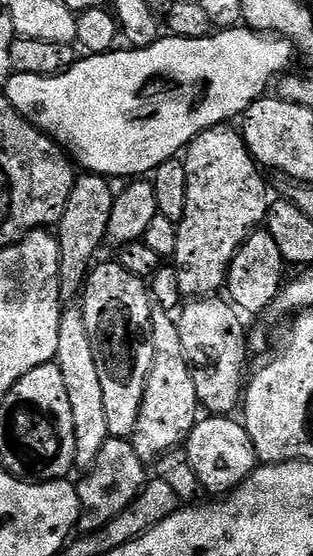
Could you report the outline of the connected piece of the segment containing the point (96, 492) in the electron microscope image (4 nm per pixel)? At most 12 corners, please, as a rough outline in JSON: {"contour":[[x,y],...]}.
{"contour":[[109,437],[75,482],[79,532],[106,528],[144,489],[146,462]]}

